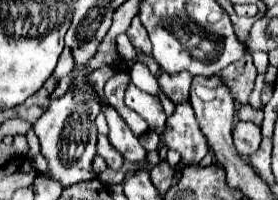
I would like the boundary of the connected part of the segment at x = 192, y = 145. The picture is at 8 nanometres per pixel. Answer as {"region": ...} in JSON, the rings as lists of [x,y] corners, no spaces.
{"region":[[[189,103],[177,105],[175,113],[167,119],[167,127],[163,135],[160,135],[158,152],[162,144],[167,145],[167,149],[181,153],[181,169],[175,171],[175,177],[173,177],[175,183],[181,179],[183,169],[195,163],[193,159],[203,159],[209,153],[209,145],[205,143],[205,137],[201,135],[201,129],[197,127],[197,121],[195,121],[195,115]]]}

